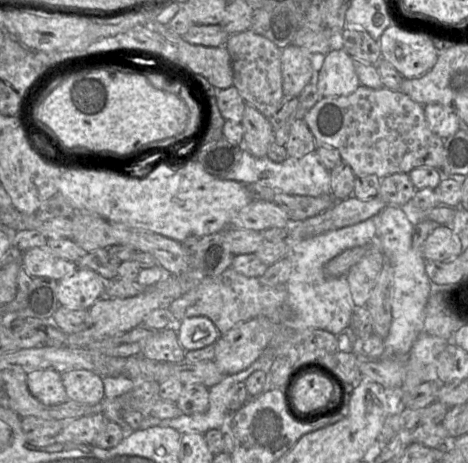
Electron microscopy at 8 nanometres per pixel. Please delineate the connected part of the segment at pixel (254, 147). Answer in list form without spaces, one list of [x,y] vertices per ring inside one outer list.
[[[252,106],[245,107],[241,125],[244,129],[242,147],[255,157],[266,156],[274,142],[274,130],[270,120]]]

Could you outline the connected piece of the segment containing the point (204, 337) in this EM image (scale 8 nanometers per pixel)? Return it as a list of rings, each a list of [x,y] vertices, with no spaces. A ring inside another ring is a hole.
[[[189,317],[175,323],[175,332],[181,346],[186,350],[214,345],[221,333],[207,317]]]

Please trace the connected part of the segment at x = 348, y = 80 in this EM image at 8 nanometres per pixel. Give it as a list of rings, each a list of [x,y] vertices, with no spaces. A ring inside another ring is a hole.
[[[331,50],[325,54],[317,80],[321,97],[348,96],[360,86],[355,60],[345,50]]]

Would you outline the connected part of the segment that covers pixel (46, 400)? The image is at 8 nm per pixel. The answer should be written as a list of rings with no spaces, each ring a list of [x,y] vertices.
[[[54,370],[28,371],[28,389],[35,398],[46,406],[65,403],[69,399],[61,374]]]

